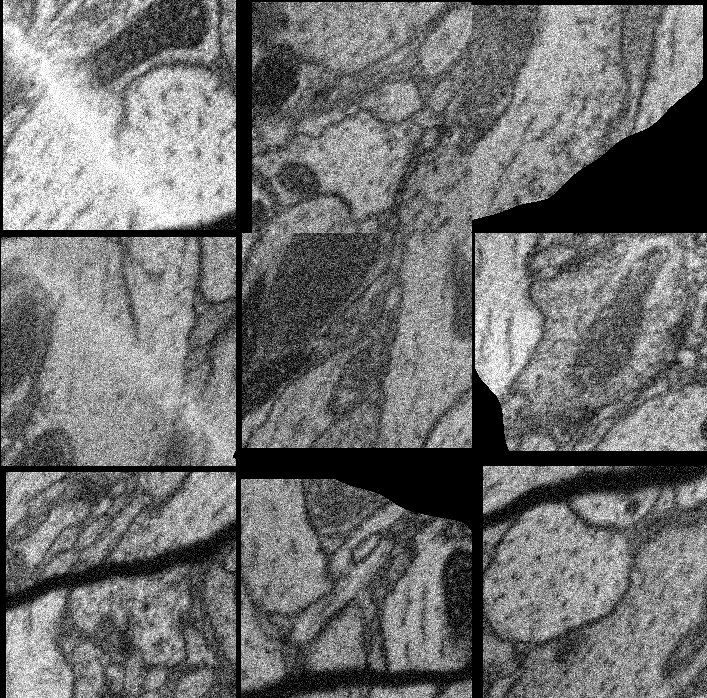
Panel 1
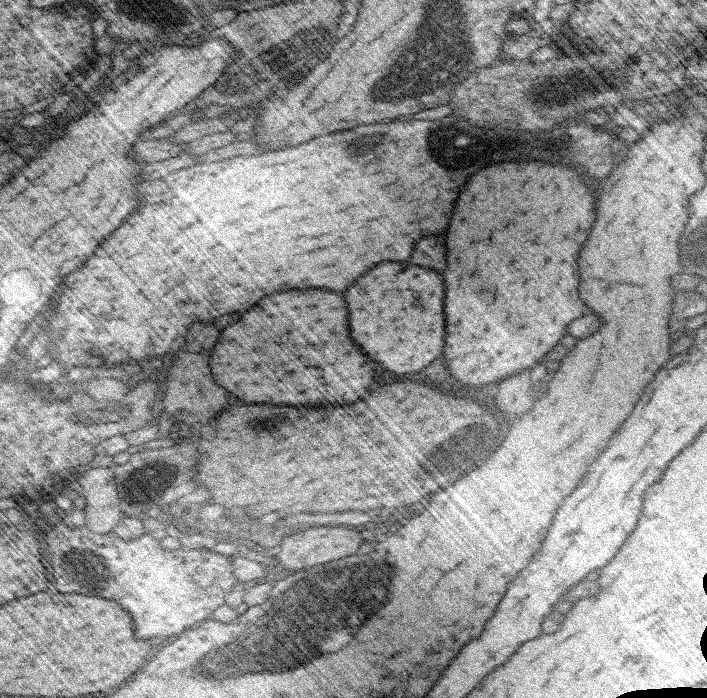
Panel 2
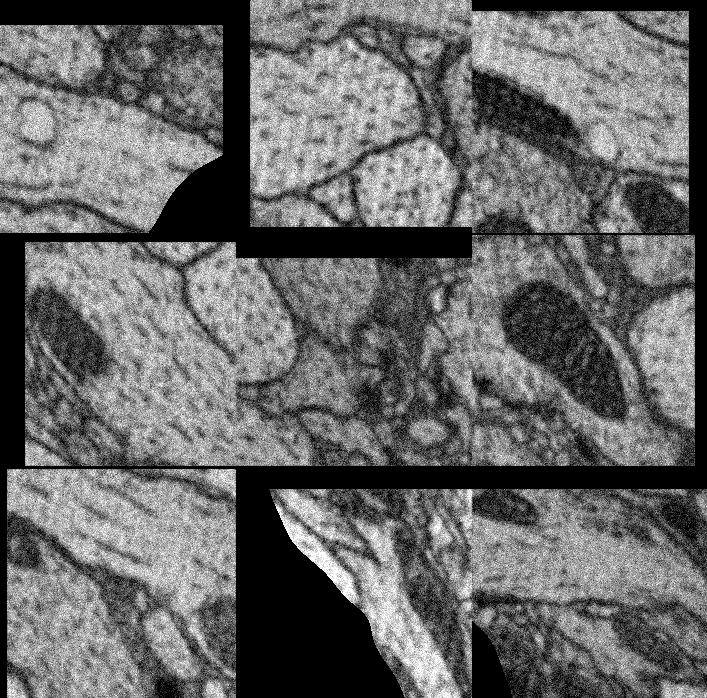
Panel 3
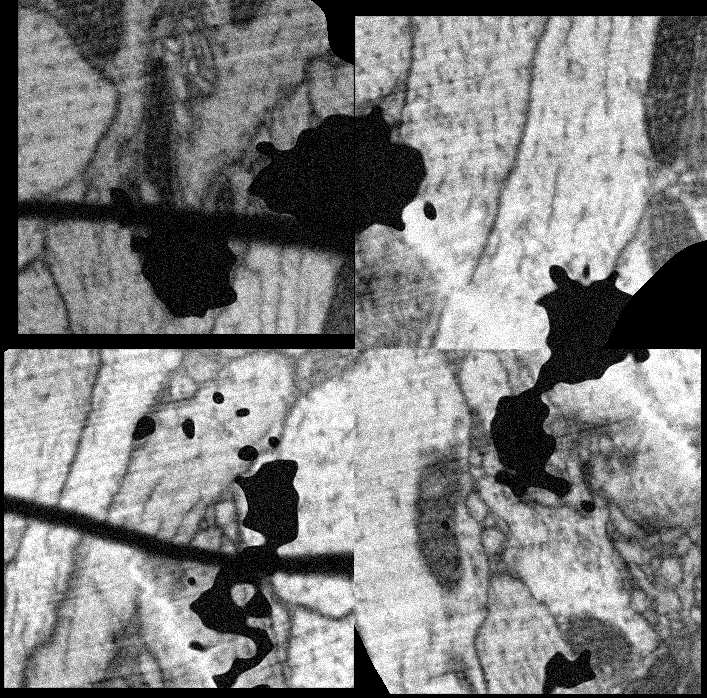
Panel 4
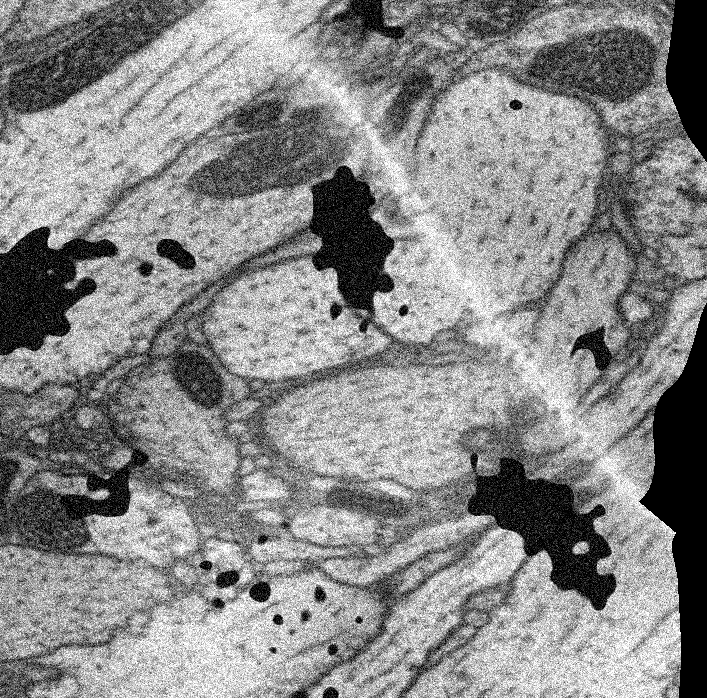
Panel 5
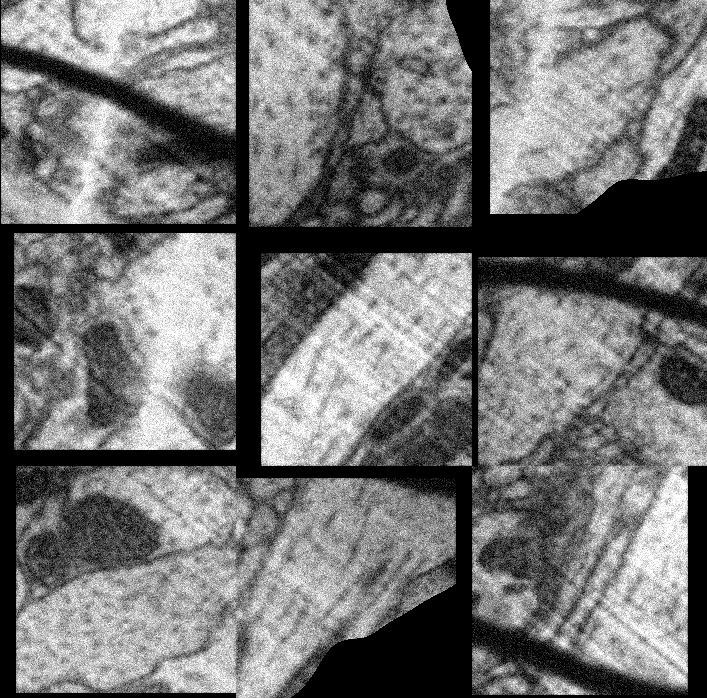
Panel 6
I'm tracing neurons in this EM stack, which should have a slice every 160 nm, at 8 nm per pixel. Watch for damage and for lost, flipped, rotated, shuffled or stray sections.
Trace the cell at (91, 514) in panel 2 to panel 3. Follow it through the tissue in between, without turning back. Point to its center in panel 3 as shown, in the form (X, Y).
(427, 431)

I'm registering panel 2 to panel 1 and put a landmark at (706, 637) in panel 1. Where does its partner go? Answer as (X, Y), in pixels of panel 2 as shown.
(376, 499)

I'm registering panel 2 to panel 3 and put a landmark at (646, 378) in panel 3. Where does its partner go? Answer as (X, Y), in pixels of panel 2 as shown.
(531, 138)

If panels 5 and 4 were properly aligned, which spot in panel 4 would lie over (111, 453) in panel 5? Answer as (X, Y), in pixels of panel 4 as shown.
(641, 554)

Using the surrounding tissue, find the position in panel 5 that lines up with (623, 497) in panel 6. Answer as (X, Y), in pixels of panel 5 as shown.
(641, 369)

